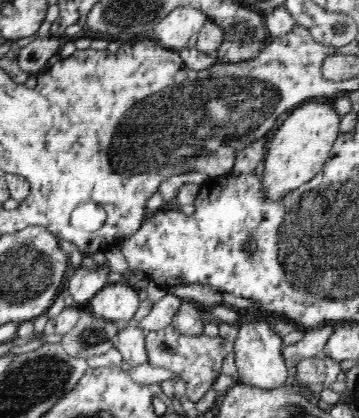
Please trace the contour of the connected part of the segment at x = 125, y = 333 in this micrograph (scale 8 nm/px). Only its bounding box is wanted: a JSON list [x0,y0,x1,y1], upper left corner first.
[112,324,148,367]

